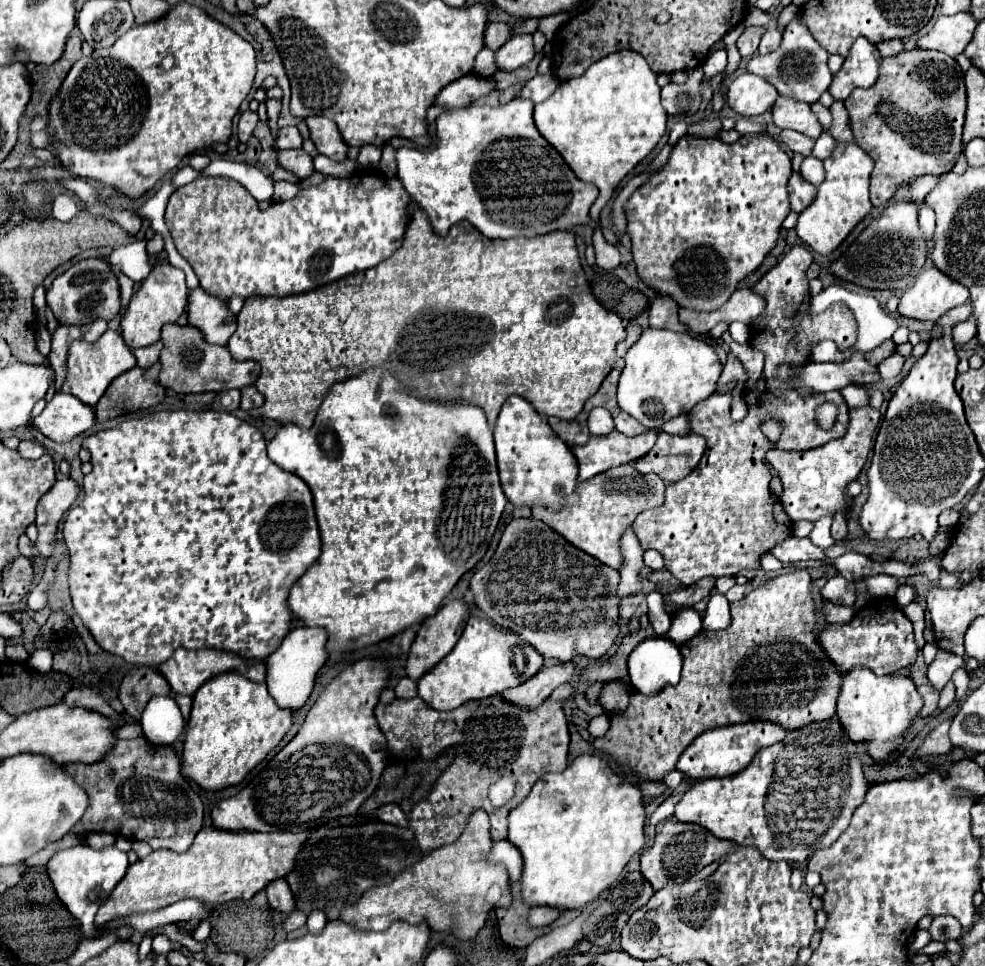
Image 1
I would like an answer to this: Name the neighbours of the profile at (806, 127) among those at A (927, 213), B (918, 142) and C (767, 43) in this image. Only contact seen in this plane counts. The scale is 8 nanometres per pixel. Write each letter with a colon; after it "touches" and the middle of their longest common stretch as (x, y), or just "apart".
A: apart
B: apart
C: apart

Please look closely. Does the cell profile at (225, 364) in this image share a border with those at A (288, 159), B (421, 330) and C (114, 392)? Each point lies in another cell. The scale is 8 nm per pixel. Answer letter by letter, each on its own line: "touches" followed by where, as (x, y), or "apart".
A: apart
B: touches (247, 359)
C: touches (158, 375)

